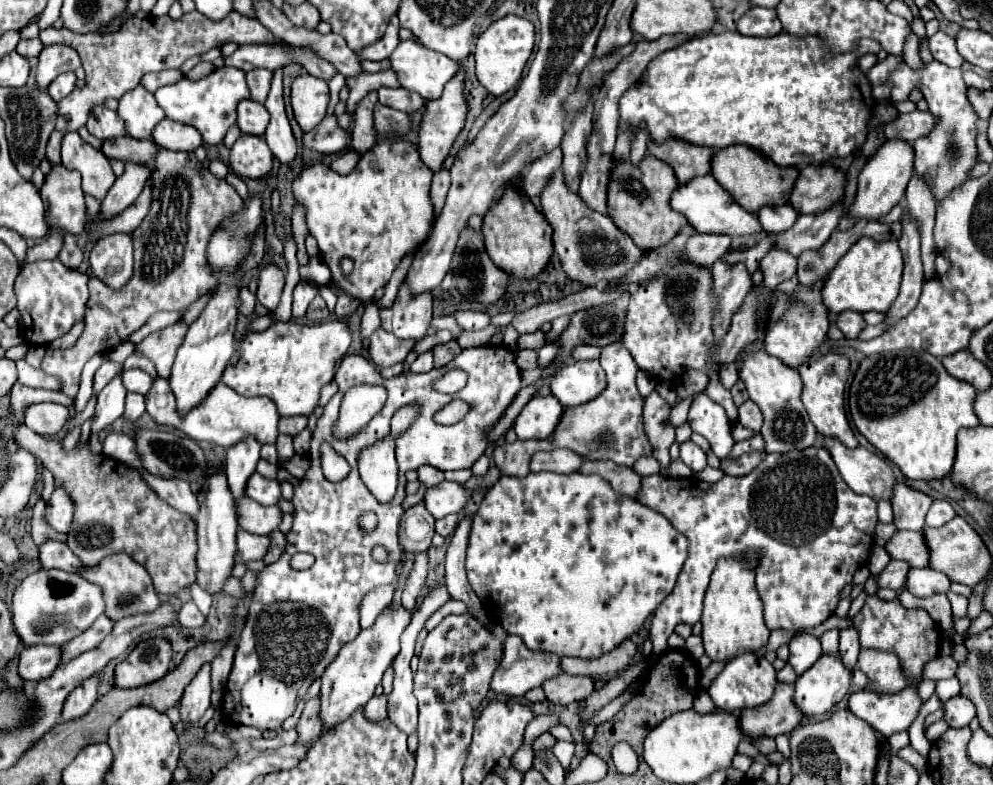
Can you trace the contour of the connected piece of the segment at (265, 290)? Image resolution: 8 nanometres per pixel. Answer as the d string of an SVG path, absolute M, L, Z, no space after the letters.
M276 263L264 265L260 269L260 283L258 283L258 301L266 307L266 309L276 309L276 305L280 303L280 295L284 289L284 273Z

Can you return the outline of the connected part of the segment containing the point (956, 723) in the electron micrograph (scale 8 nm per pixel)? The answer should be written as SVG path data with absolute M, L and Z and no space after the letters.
M956 695L944 703L944 719L954 729L966 727L974 717L974 703L970 703L970 699L966 699L964 695Z

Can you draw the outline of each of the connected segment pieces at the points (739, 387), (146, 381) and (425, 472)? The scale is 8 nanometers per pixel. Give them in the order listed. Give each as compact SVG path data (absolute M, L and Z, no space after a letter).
M738 379L738 381L736 381L736 385L730 389L730 393L732 393L732 399L734 399L734 403L736 403L736 405L742 405L744 401L748 401L748 391L746 391L746 387L744 387L742 379Z
M129 369L122 372L122 381L128 392L146 395L152 386L153 378L140 369Z
M424 465L418 469L418 481L426 485L426 489L434 487L436 483L442 483L444 481L444 473L436 467L430 467L430 465Z

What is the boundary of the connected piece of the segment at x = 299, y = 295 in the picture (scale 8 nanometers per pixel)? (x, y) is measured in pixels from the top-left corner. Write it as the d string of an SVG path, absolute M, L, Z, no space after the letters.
M298 283L294 289L294 303L292 303L292 315L294 317L304 317L308 305L312 303L312 299L318 295L320 287L318 285L310 285L310 283Z

